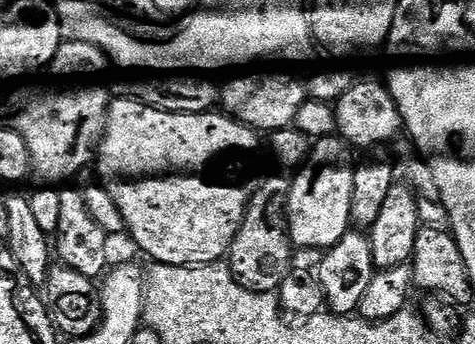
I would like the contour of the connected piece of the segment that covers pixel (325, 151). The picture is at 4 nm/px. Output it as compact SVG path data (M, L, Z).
M316 139L312 142L309 157L291 179L291 192L287 194L287 224L291 241L299 249L326 249L337 245L345 237L351 222L353 201L352 148L342 139Z

